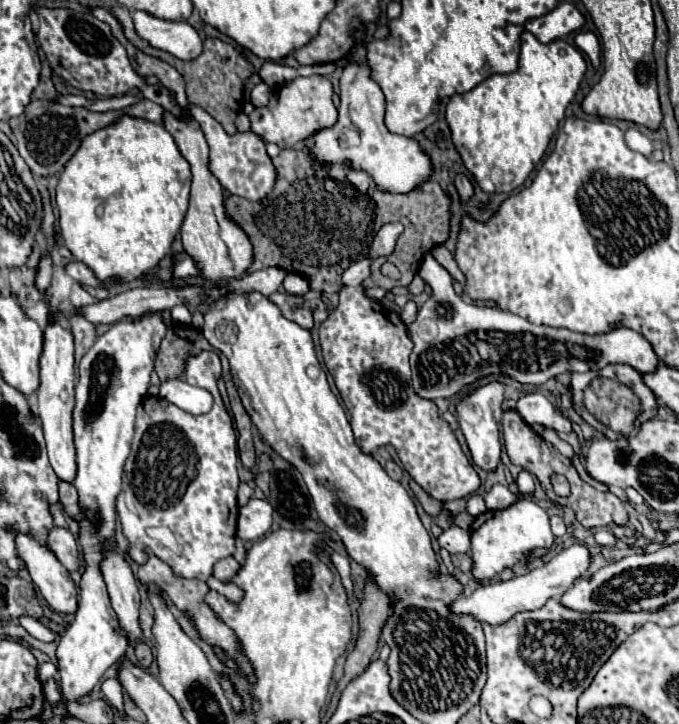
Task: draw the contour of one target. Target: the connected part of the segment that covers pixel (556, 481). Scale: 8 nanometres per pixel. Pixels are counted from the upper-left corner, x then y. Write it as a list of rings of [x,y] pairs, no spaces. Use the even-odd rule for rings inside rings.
[[[562,475],[551,476],[553,489],[559,496],[569,496],[571,494],[570,485],[567,479]]]

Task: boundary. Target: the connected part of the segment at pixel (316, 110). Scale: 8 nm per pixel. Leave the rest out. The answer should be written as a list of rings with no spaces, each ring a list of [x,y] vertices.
[[[299,76],[281,88],[273,88],[271,100],[265,108],[255,108],[251,118],[251,130],[263,138],[263,142],[273,142],[279,148],[291,148],[297,142],[311,138],[323,128],[331,128],[337,122],[337,108],[333,106],[333,86],[325,76]]]

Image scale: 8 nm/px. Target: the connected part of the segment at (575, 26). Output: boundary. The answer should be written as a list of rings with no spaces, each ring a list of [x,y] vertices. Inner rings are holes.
[[[561,2],[551,12],[527,20],[525,30],[529,30],[541,42],[551,42],[553,38],[565,38],[569,32],[579,30],[583,22],[583,14],[573,4]]]

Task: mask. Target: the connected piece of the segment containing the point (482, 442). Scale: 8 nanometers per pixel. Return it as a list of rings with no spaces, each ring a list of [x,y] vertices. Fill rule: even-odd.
[[[489,382],[485,386],[479,386],[471,390],[467,396],[459,400],[455,406],[455,418],[459,422],[459,428],[467,440],[467,446],[471,450],[473,462],[491,472],[497,462],[501,460],[501,443],[500,443],[500,420],[503,415],[503,400],[505,400],[505,384],[501,382]]]

